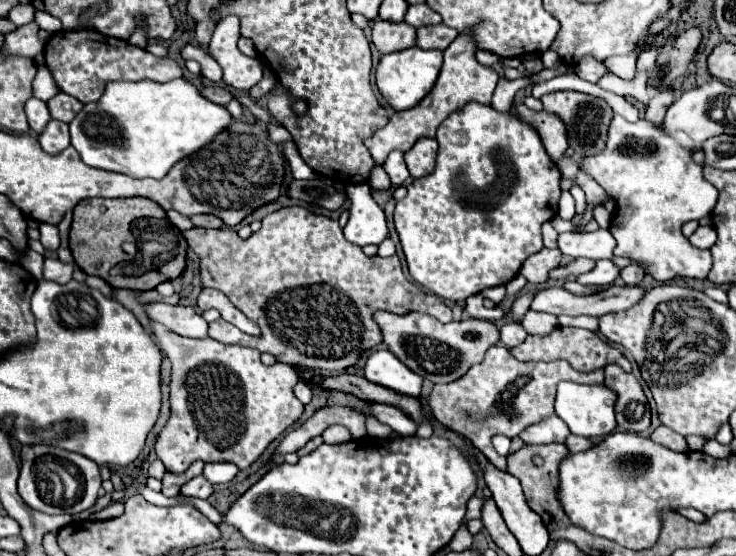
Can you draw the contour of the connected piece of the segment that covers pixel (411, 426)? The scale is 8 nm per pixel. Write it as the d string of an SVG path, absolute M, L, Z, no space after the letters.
M371 403L369 405L369 413L373 417L377 417L381 423L389 425L393 431L397 431L399 435L415 435L417 425L397 407L391 405L379 405L379 403Z

